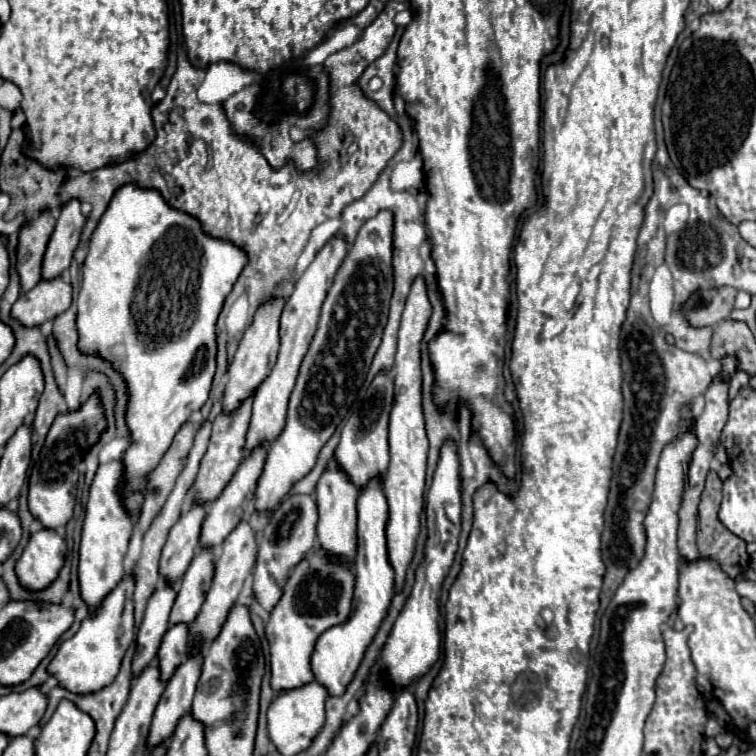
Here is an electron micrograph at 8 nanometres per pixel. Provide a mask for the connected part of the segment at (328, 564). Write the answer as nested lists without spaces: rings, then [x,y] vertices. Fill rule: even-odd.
[[[321,545],[287,577],[283,595],[265,623],[265,635],[271,647],[271,687],[275,691],[295,689],[313,681],[311,653],[317,637],[333,625],[341,625],[351,615],[351,599],[355,589],[353,563],[331,557]]]

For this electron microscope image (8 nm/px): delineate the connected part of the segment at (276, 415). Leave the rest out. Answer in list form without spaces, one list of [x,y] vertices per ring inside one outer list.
[[[331,237],[317,251],[313,263],[307,267],[307,271],[295,283],[295,289],[293,289],[291,297],[287,299],[283,315],[281,315],[281,349],[279,349],[277,363],[271,369],[269,377],[257,387],[257,393],[255,393],[253,417],[251,417],[251,425],[247,431],[247,443],[245,443],[247,451],[257,445],[269,445],[283,431],[285,415],[287,415],[287,401],[289,401],[289,395],[295,387],[299,365],[301,365],[301,361],[309,349],[309,343],[315,335],[323,299],[325,299],[325,295],[333,283],[333,277],[335,277],[339,265],[343,263],[345,255],[347,255],[347,241],[343,237]]]

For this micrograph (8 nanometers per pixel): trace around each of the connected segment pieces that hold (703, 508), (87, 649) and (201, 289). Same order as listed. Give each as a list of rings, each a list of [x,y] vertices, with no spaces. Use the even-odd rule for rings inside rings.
[[[709,471],[707,475],[707,483],[705,489],[701,493],[701,503],[699,503],[699,517],[697,517],[697,547],[703,559],[711,559],[715,561],[723,573],[727,573],[733,581],[749,567],[749,555],[745,551],[745,541],[739,539],[737,535],[733,535],[729,529],[725,529],[721,525],[721,521],[717,519],[717,511],[721,505],[721,481],[717,477],[715,471]]]
[[[125,575],[117,587],[101,601],[101,605],[81,623],[79,631],[61,643],[57,655],[49,663],[49,673],[59,679],[61,687],[73,693],[89,693],[109,685],[117,677],[121,659],[133,641],[133,591],[135,577]]]
[[[125,183],[115,191],[107,211],[91,235],[89,251],[81,267],[83,279],[77,297],[79,347],[83,353],[109,359],[129,383],[131,401],[127,427],[133,443],[123,455],[123,499],[125,507],[133,515],[139,515],[143,501],[143,495],[135,491],[141,477],[155,469],[179,427],[209,399],[217,363],[217,317],[245,265],[247,251],[243,247],[227,239],[211,237],[203,231],[197,217],[167,205],[157,189],[145,189],[137,183]]]

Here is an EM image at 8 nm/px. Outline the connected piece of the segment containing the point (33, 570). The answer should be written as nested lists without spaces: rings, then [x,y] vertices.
[[[41,529],[33,533],[15,567],[21,585],[33,591],[45,589],[63,567],[65,553],[65,537],[61,537],[55,529]]]

